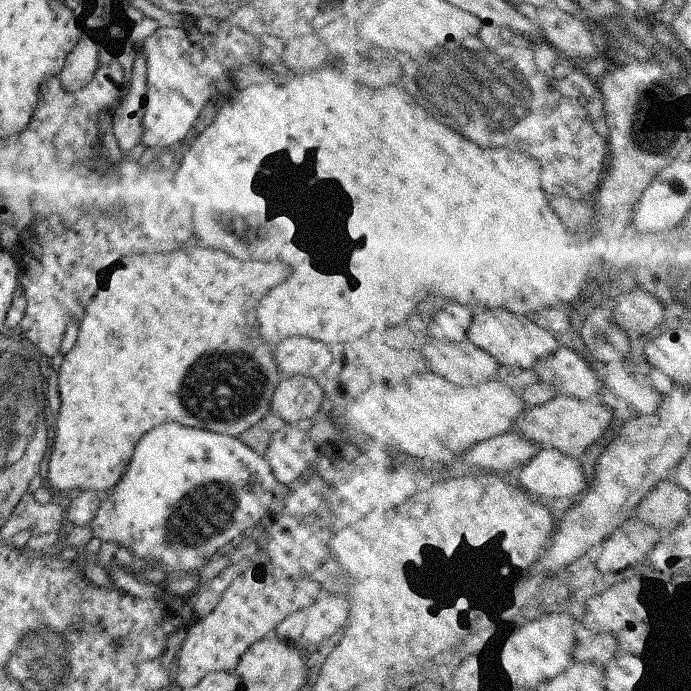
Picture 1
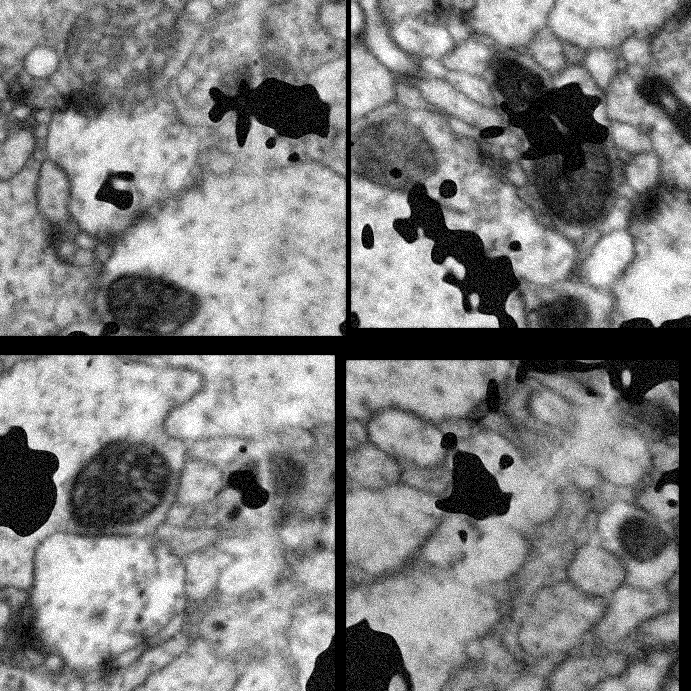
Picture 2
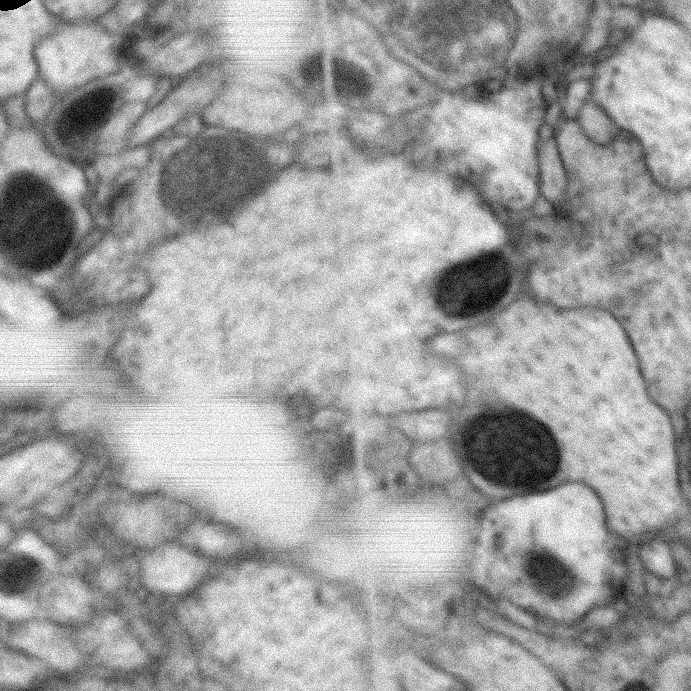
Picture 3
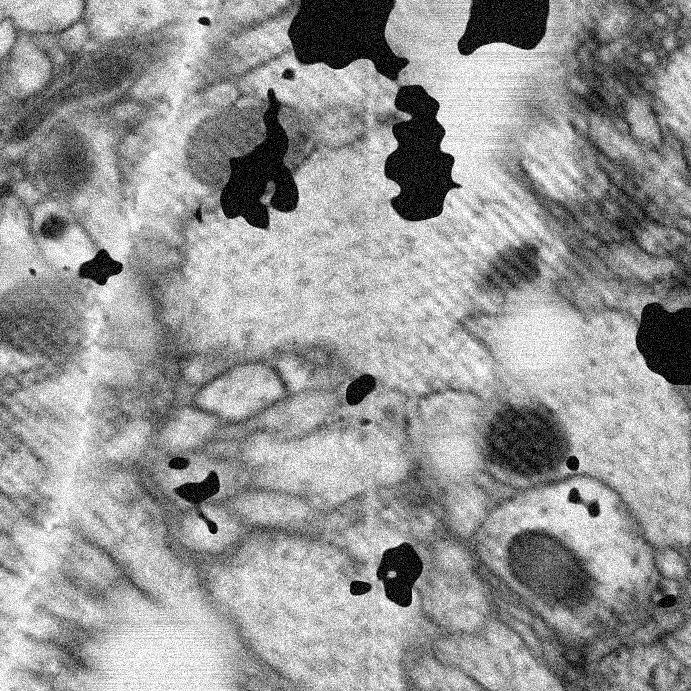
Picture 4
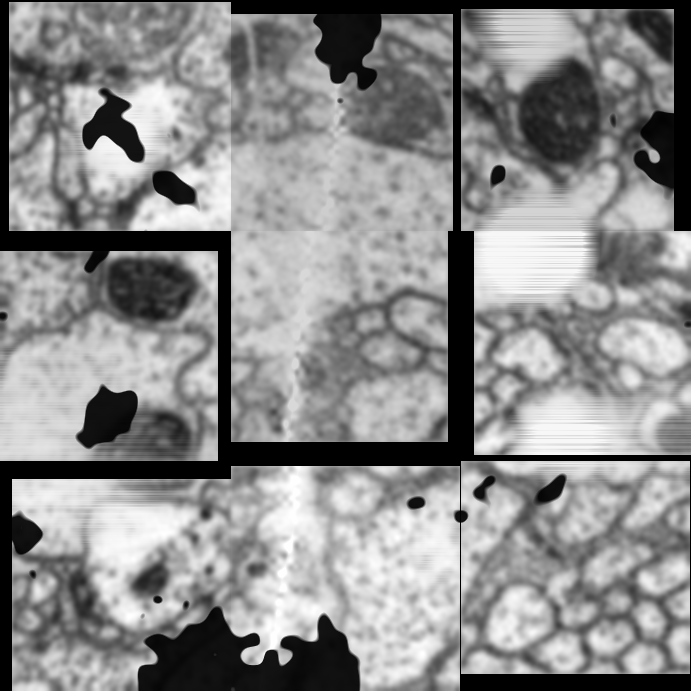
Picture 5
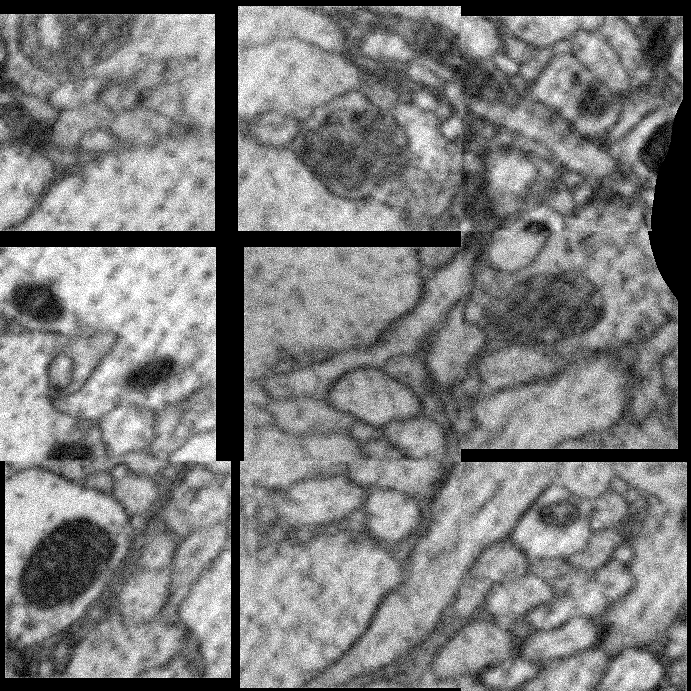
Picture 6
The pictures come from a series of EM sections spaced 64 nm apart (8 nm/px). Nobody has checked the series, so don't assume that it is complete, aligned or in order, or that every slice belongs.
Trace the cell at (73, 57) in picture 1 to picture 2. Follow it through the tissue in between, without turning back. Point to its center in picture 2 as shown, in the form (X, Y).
(7, 162)

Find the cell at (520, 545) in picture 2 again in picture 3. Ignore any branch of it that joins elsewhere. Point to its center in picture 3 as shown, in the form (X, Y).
(171, 570)

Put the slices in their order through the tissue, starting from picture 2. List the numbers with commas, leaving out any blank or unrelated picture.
2, 5, 3, 1, 4, 6

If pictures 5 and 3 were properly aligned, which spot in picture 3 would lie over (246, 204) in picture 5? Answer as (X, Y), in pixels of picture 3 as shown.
(363, 226)

